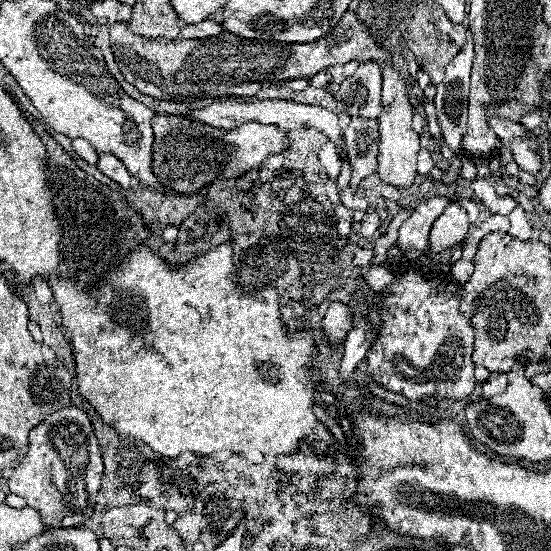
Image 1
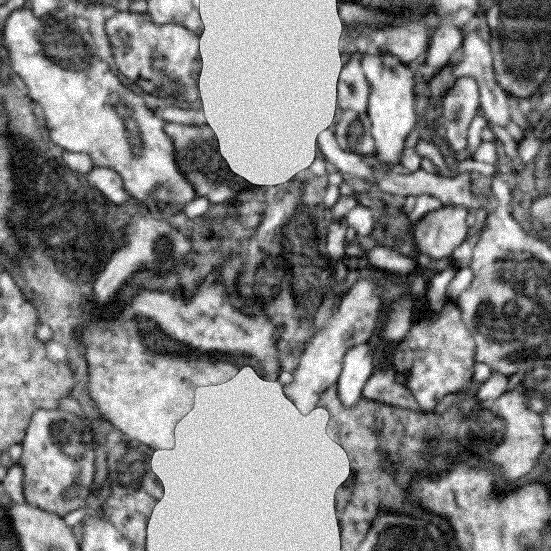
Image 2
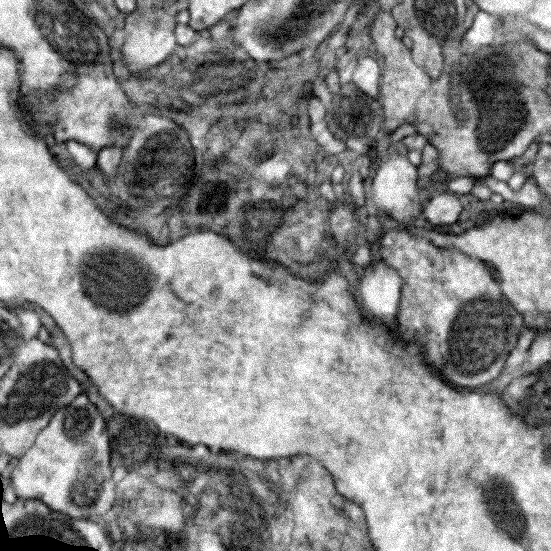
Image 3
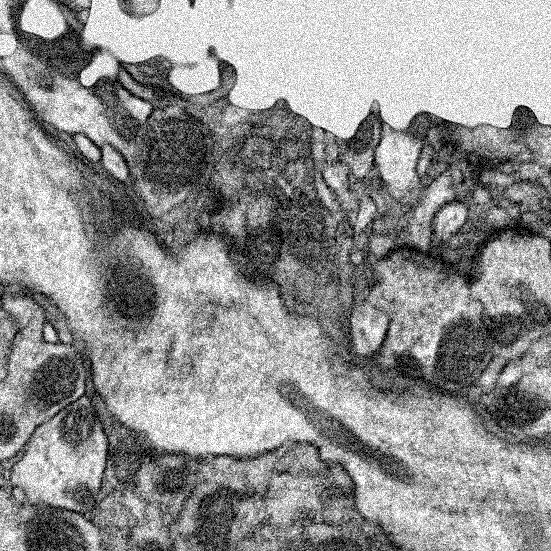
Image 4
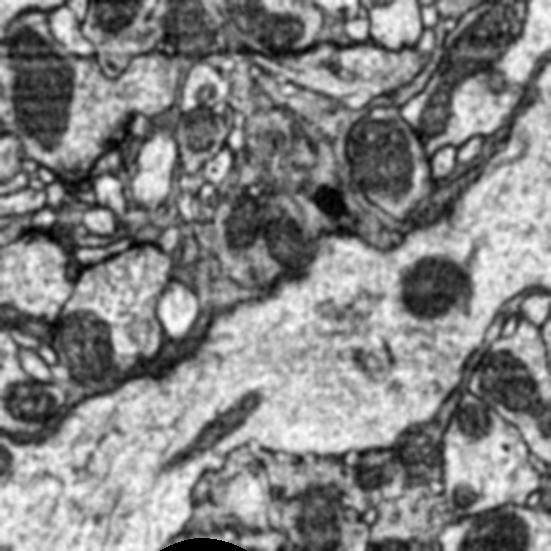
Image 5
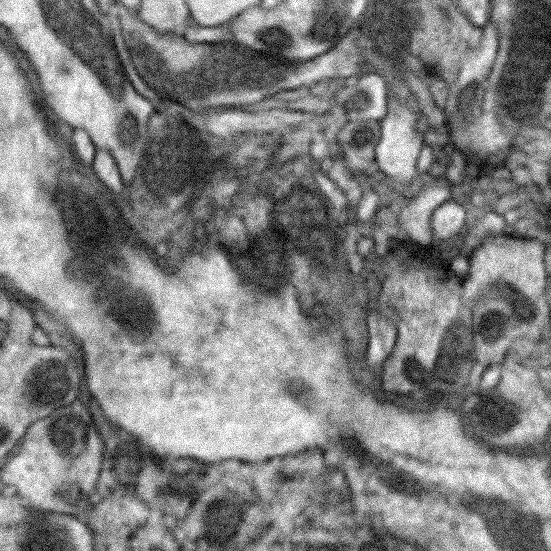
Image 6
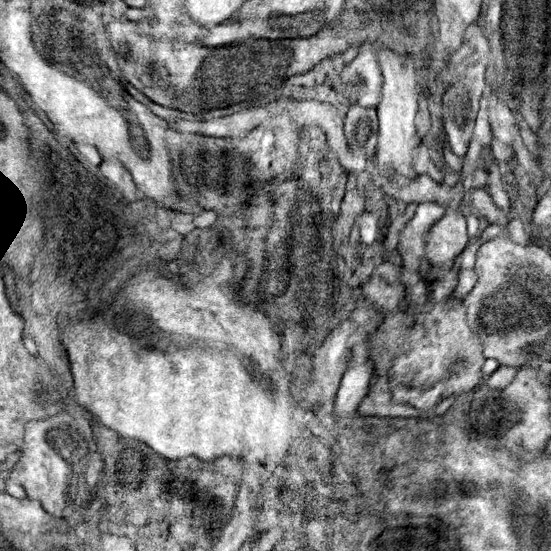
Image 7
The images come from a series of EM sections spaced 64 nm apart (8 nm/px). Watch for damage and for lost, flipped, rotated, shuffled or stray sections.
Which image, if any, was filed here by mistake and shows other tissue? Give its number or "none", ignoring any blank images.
none

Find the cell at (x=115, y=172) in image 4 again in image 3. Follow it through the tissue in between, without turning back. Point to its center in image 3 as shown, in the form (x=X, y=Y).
(x=110, y=158)

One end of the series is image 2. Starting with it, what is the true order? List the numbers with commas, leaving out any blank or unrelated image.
2, 7, 1, 6, 4, 5, 3

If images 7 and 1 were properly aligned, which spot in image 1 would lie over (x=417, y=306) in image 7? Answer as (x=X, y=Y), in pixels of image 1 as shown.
(x=412, y=292)

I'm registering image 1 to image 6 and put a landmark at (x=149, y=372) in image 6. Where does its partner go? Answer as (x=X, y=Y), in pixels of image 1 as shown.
(x=136, y=369)

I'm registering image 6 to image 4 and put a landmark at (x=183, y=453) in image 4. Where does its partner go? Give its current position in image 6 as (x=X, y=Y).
(x=191, y=456)

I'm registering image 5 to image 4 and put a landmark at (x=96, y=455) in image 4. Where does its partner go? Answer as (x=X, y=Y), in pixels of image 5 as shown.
(x=453, y=456)

